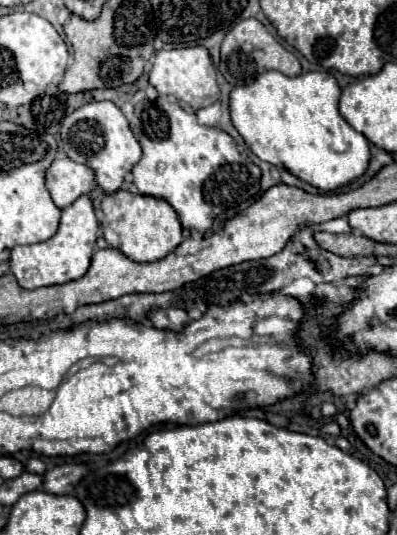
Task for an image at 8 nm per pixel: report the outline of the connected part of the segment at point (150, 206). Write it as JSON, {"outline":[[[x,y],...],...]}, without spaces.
{"outline":[[[117,191],[107,195],[101,203],[105,219],[101,223],[103,237],[109,247],[119,249],[131,261],[147,263],[167,257],[181,243],[181,221],[177,211],[165,201],[149,195],[133,195],[129,191]]]}

